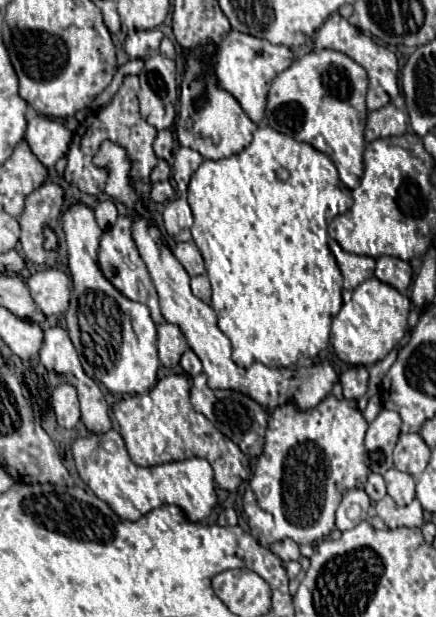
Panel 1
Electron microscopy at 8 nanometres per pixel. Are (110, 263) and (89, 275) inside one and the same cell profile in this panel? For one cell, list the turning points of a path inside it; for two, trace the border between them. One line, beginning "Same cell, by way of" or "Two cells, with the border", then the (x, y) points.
Two cells, with the border (102, 231), (97, 254), (98, 269), (101, 270), (102, 275), (125, 298), (148, 306), (153, 322), (158, 325)

